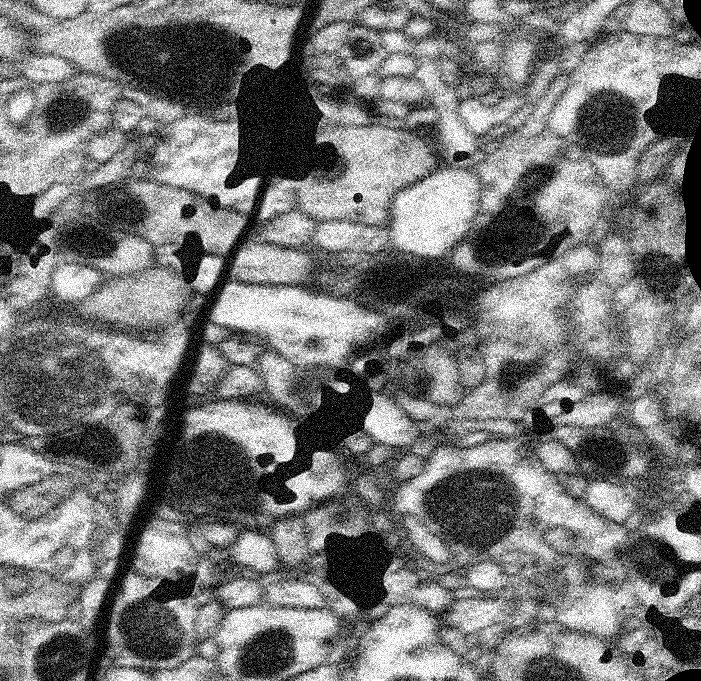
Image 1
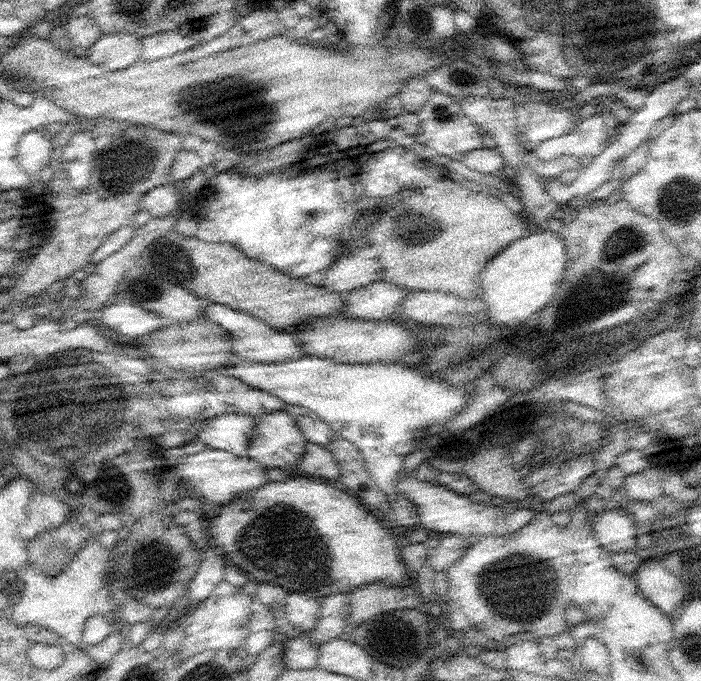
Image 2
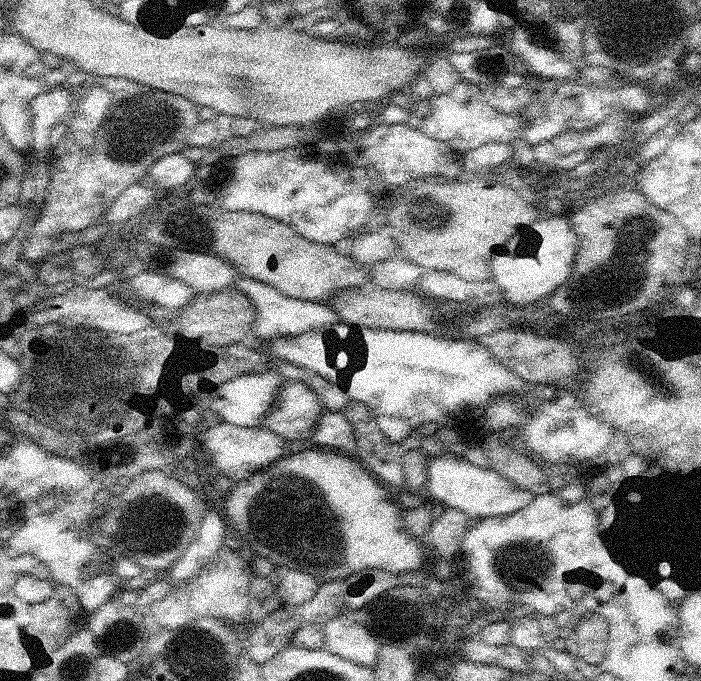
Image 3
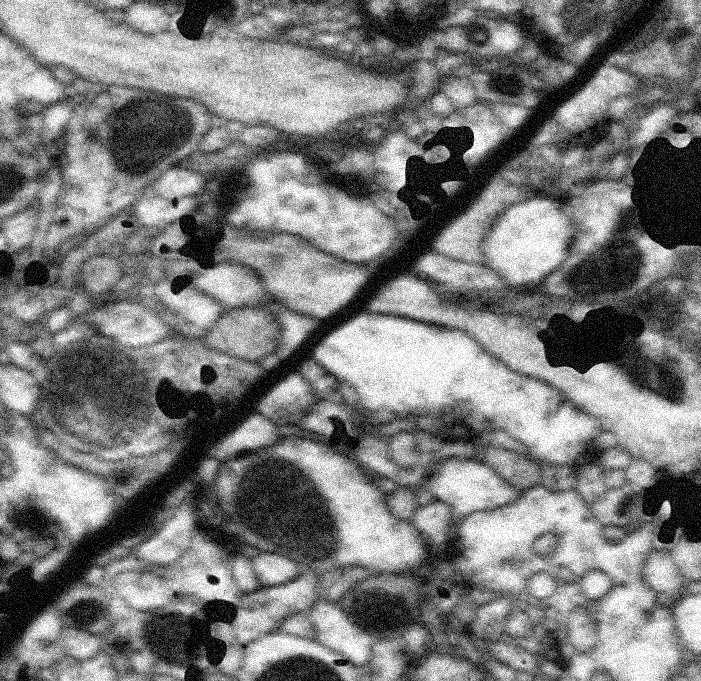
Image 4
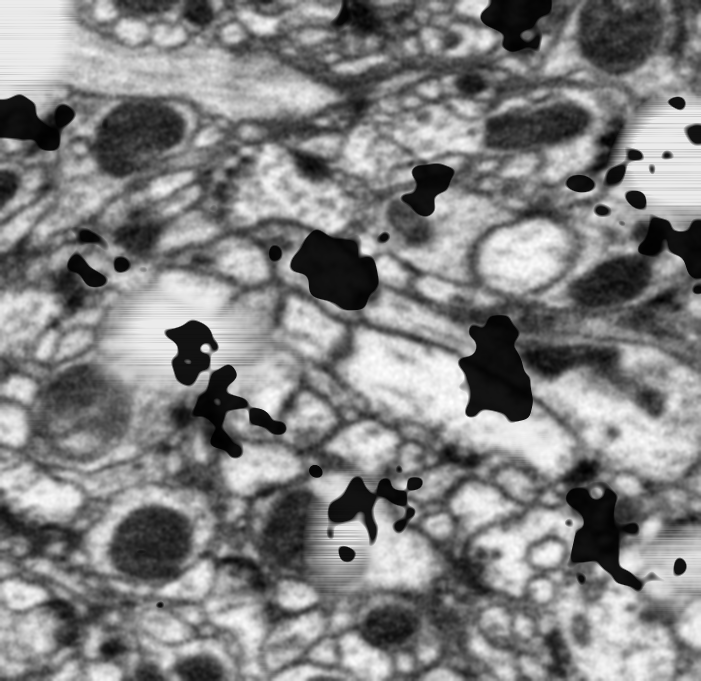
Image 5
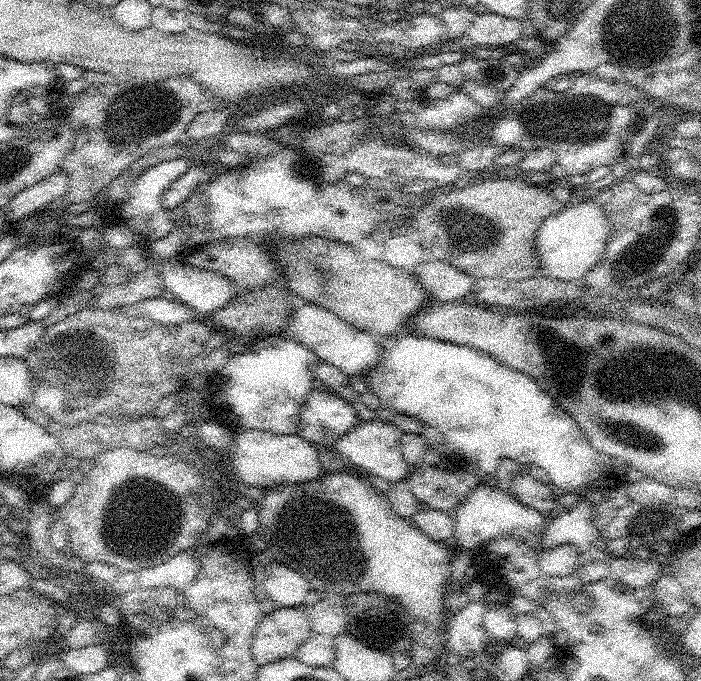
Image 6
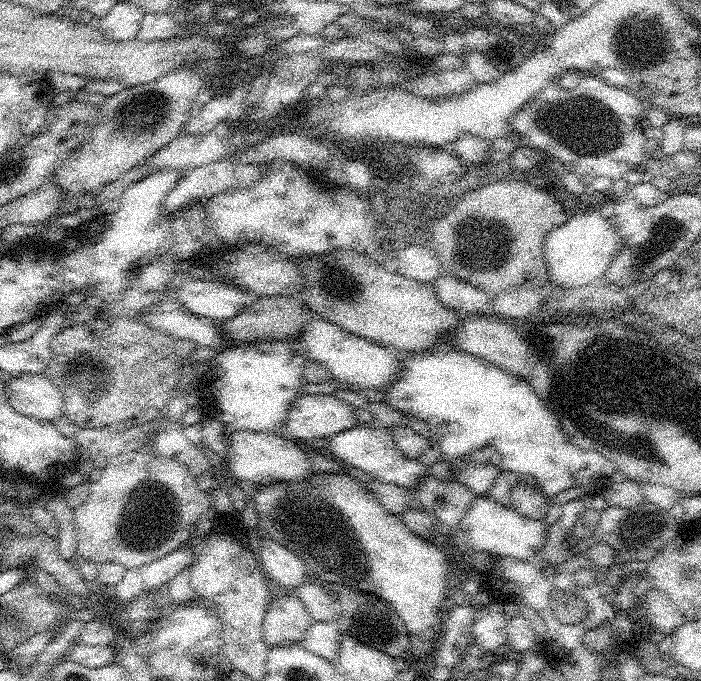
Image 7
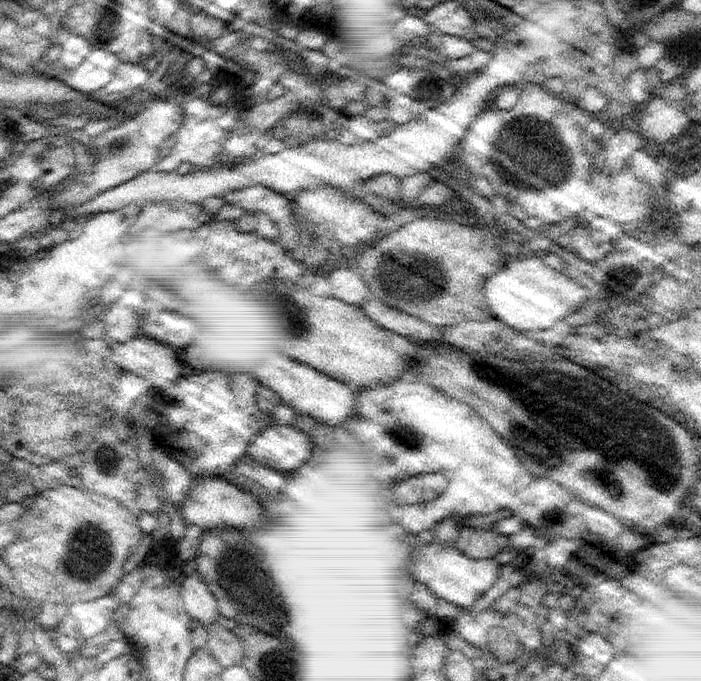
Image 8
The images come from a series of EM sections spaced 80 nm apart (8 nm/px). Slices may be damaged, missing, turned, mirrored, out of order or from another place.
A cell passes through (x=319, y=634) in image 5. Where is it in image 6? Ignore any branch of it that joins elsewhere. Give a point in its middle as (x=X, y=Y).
(x=283, y=633)

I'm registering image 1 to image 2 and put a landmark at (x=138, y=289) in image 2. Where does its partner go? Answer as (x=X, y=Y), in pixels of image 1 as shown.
(x=91, y=244)

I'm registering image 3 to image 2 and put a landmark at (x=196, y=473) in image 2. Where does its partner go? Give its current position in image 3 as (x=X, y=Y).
(x=205, y=445)

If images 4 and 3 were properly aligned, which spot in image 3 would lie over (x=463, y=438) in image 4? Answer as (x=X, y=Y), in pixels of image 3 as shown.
(x=472, y=447)

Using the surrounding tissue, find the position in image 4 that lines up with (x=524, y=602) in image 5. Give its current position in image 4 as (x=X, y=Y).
(x=519, y=597)

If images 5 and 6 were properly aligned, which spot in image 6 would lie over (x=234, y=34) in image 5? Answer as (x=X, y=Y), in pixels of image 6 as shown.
(x=239, y=18)

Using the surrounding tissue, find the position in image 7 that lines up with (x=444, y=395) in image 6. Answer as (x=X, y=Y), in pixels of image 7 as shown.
(x=447, y=399)

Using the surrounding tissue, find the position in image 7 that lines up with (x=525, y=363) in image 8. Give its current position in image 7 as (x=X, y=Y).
(x=577, y=325)

